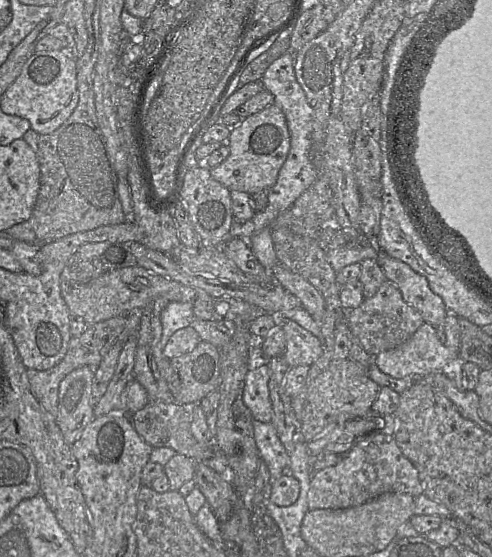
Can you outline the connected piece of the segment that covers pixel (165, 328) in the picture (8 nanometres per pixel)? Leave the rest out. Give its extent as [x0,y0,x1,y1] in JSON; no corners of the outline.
[157,301,194,349]

